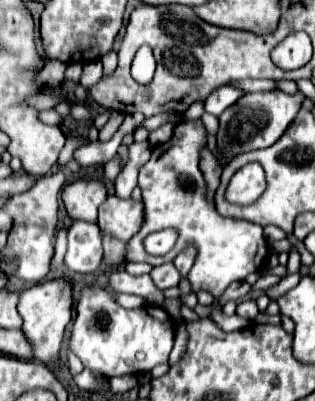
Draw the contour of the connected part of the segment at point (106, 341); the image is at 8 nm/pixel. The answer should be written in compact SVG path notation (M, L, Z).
M88 287L78 301L78 315L70 333L70 347L86 369L100 371L108 379L114 375L134 375L150 371L160 363L168 363L174 347L174 321L156 305L138 309L120 307L106 289Z

